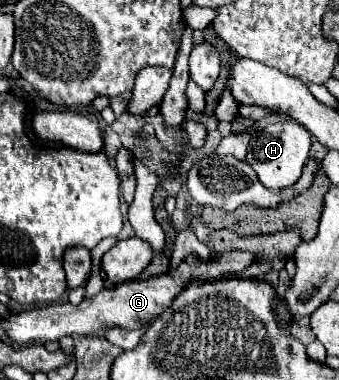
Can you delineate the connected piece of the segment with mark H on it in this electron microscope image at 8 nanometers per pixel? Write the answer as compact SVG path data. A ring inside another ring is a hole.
M277 121L261 131L251 133L245 161L255 169L261 185L265 185L267 189L283 189L295 185L301 177L305 161L309 159L309 147L311 135L301 125L297 125L295 121Z

